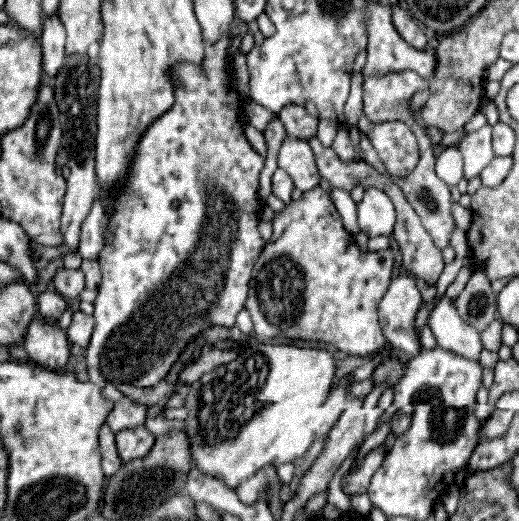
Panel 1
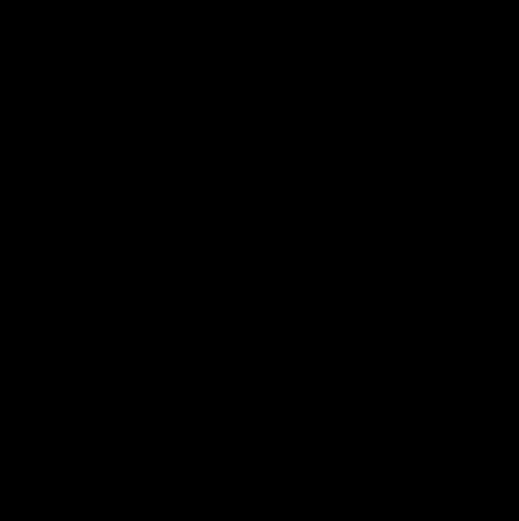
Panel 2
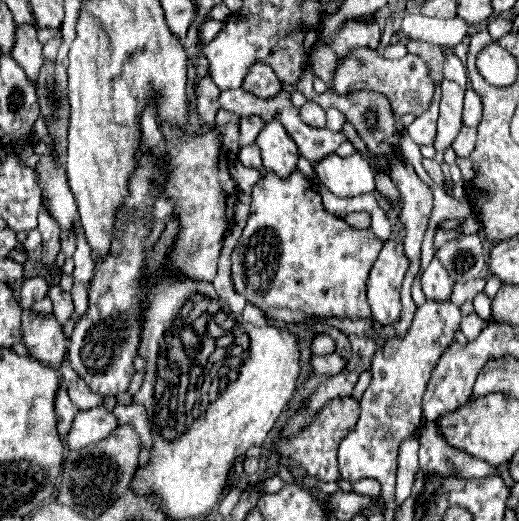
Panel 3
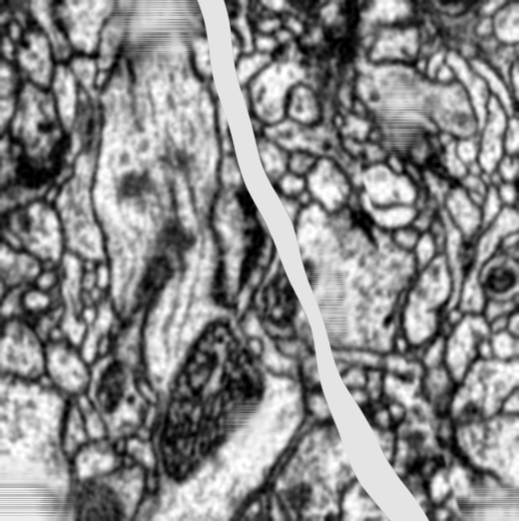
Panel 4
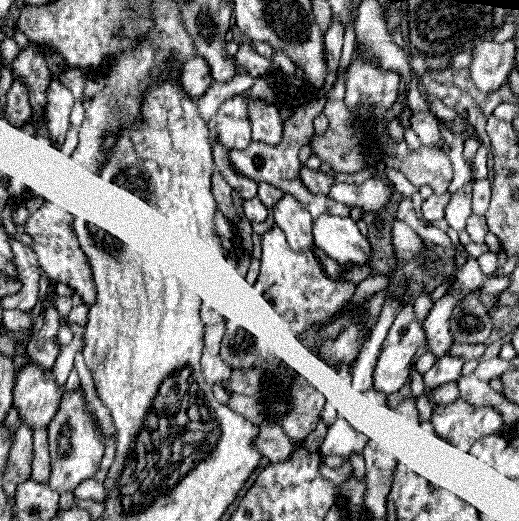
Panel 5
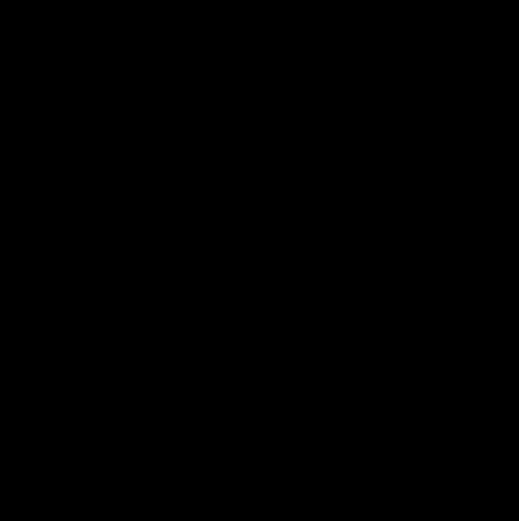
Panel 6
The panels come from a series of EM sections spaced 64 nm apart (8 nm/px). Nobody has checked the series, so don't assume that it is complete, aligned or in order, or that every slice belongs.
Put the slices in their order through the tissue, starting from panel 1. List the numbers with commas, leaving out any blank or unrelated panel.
1, 3, 4, 5

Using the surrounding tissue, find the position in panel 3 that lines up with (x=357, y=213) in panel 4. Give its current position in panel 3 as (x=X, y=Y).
(x=308, y=181)

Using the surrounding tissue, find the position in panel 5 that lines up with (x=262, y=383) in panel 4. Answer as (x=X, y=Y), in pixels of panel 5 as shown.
(x=226, y=424)

